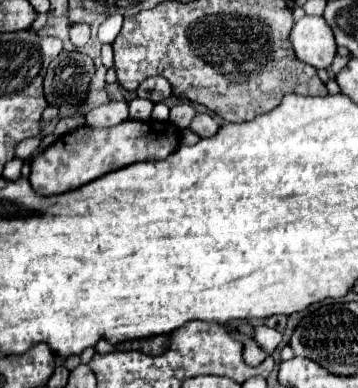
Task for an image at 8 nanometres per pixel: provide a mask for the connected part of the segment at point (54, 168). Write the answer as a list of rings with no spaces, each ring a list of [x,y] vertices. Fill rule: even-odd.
[[[128,120],[110,128],[82,126],[70,134],[64,134],[52,146],[48,146],[38,156],[34,156],[30,184],[34,192],[38,192],[40,196],[62,194],[80,188],[86,182],[100,178],[102,174],[130,166],[134,162],[152,160],[152,158],[162,160],[180,146],[180,136],[182,134],[178,126],[174,126],[172,122],[158,122],[158,120],[154,122]]]

